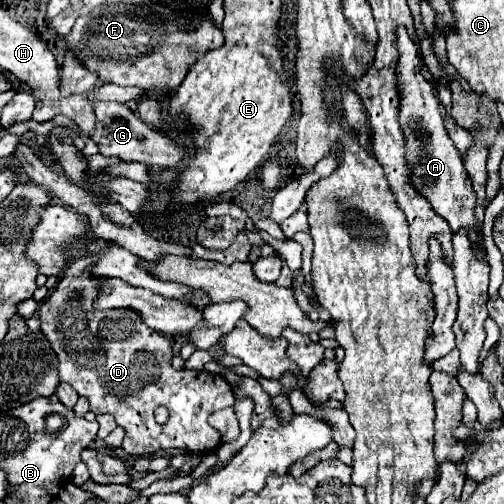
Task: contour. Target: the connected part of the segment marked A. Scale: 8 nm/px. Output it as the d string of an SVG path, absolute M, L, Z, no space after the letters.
M406 29L398 31L398 49L400 49L400 61L398 61L398 91L400 91L400 127L406 135L406 159L412 167L412 181L418 193L422 193L432 209L442 215L448 223L452 233L458 233L460 229L468 229L468 237L472 237L472 249L476 249L476 257L482 257L486 253L484 239L480 229L476 229L476 193L472 193L472 185L468 181L468 175L464 173L462 157L456 151L454 143L450 141L442 117L438 111L436 91L438 85L446 85L444 79L436 79L436 85L430 85L422 75L420 67L424 61L416 55L414 43L408 37Z

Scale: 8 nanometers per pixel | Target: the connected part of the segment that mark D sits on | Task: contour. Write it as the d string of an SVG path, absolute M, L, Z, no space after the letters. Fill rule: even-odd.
M92 257L70 259L68 265L66 265L66 269L64 269L64 273L62 273L62 277L60 277L60 281L56 283L54 291L40 303L40 309L38 309L38 315L40 315L40 321L42 321L42 333L44 333L44 337L50 341L50 345L52 345L52 349L56 351L56 357L58 357L58 373L60 373L60 379L66 381L66 383L70 383L70 385L76 389L76 393L78 393L80 397L86 397L86 399L90 401L90 411L92 411L92 413L96 413L96 415L98 415L98 413L110 413L110 415L116 419L116 423L126 431L126 437L124 437L124 441L122 441L122 449L124 449L128 455L134 455L134 457L152 457L152 455L156 455L156 453L160 453L160 451L166 451L166 449L180 449L180 451L186 451L186 453L192 453L192 455L196 455L196 453L202 455L202 453L216 451L218 445L222 443L222 441L220 441L222 437L220 437L220 431L218 431L218 429L214 429L214 427L208 425L208 417L210 417L214 411L218 411L218 409L224 409L224 407L232 407L232 405L234 405L234 391L232 391L232 387L228 385L228 381L226 381L224 377L212 375L212 373L208 373L208 371L196 371L194 375L193 372L186 371L184 373L185 375L183 375L183 370L177 371L174 369L174 367L170 365L170 361L172 361L172 343L170 343L164 335L160 335L160 333L148 329L148 327L144 325L144 321L140 321L140 317L138 317L134 311L130 311L130 309L96 311L96 309L94 309L96 279L92 279L92 277L90 277L90 271L88 271L92 265L94 265L94 259L92 259ZM160 405L164 405L164 407L170 411L170 419L168 419L166 425L158 425L158 423L154 421L154 409L160 407Z

